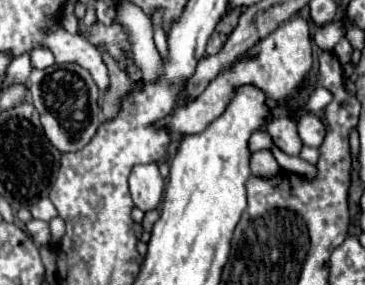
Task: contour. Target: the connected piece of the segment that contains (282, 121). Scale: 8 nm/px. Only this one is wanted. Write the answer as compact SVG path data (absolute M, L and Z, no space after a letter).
M277 117L267 125L269 135L273 137L274 144L287 153L288 155L299 155L303 143L299 141L299 133L297 133L297 123L295 119L287 119L287 117Z

